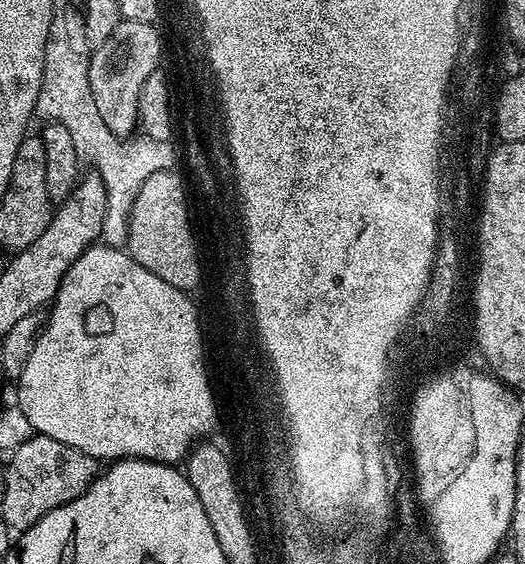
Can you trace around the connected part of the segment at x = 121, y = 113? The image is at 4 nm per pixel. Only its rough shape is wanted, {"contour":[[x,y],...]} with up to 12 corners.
{"contour":[[123,19],[87,64],[101,119],[136,130],[161,63],[155,23]]}

